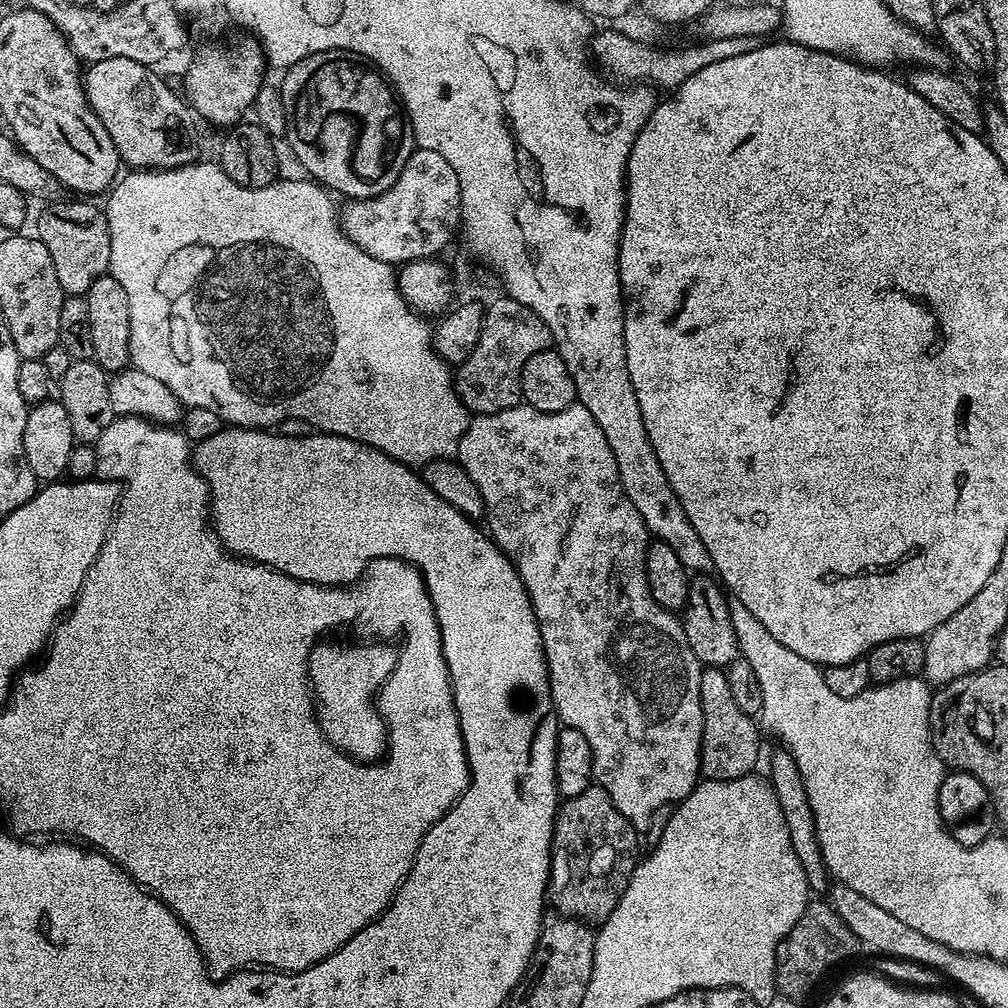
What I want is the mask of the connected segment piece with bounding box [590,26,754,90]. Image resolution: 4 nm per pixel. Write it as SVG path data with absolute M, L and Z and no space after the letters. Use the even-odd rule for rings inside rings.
M604 26L604 29L593 31L590 41L590 56L597 60L603 71L607 73L613 81L627 82L632 86L651 86L653 89L668 88L664 90L675 90L678 86L682 86L682 82L686 82L686 78L690 78L694 74L698 74L698 70L712 65L714 62L722 62L722 58L735 58L738 54L746 54L754 47L754 40L751 36L739 36L738 38L722 38L721 40L705 39L700 46L690 48L688 50L676 50L672 54L656 54L650 48L643 48L636 40L631 40L624 32L615 32L614 27Z

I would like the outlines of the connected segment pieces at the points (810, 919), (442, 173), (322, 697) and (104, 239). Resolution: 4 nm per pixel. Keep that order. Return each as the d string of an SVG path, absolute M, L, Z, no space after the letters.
M822 900L811 901L802 918L791 928L790 934L779 944L776 951L775 980L777 993L782 998L784 996L790 1000L802 999L809 994L830 966L854 955L858 950L861 951L861 948L862 945L857 936L838 918L829 903L825 901L822 903Z
M416 148L410 154L406 166L402 166L402 174L398 174L398 182L394 182L390 190L374 198L348 200L345 205L345 208L341 207L338 212L344 231L374 258L393 266L403 266L414 260L436 258L451 242L452 231L457 231L460 222L458 174L454 174L450 162L446 162L446 158L438 154L438 150Z
M328 642L317 643L312 649L308 659L308 683L310 685L311 695L314 697L314 707L316 709L316 721L320 723L320 729L326 734L326 738L335 745L340 751L347 752L351 758L363 763L371 763L381 759L386 752L388 743L388 727L384 725L384 720L380 717L380 710L376 706L376 697L380 688L386 682L386 678L394 670L396 665L397 649L388 642L356 642L360 644L324 644Z
M84 198L61 199L49 203L49 208L40 212L36 220L34 235L37 240L50 250L50 262L54 262L54 274L58 274L58 282L65 296L85 297L94 286L94 282L108 272L110 262L110 226L108 213L96 202Z

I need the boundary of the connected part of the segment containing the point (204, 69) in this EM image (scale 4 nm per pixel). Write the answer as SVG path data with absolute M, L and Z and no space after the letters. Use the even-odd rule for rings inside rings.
M248 36L230 48L222 48L220 46L208 46L202 49L198 55L196 55L190 62L185 74L184 74L184 88L182 87L183 95L189 104L189 107L193 110L193 113L200 119L200 117L204 118L206 121L216 125L222 126L221 128L231 127L235 123L239 123L241 121L241 116L244 112L245 114L251 109L252 102L254 98L257 96L257 92L260 89L261 85L264 83L266 76L264 76L264 68L266 69L267 60L264 57L264 52L260 48L259 41L256 40L255 37Z

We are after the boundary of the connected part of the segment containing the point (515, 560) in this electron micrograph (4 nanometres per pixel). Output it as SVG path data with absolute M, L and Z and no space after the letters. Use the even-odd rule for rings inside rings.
M521 402L514 408L494 414L473 415L468 421L466 434L462 434L456 456L458 463L466 470L466 474L470 474L474 486L478 486L482 494L487 531L496 541L496 545L506 553L509 562L515 566L528 592L528 599L532 602L536 624L540 628L540 647L548 663L548 681L557 717L567 727L582 730L582 734L586 734L586 742L590 742L590 750L594 754L592 775L595 783L604 788L606 794L610 794L614 806L637 830L647 829L658 806L679 804L696 789L701 779L700 743L704 733L700 701L702 665L694 650L690 650L690 642L686 642L683 623L673 613L658 606L658 602L654 602L654 594L646 578L650 533L642 522L642 514L634 510L634 502L630 502L622 486L618 462L610 450L610 442L606 442L606 434L602 434L602 426L594 422L594 414L590 414L590 410L586 410L586 406L579 402L571 404L561 412L539 412Z

